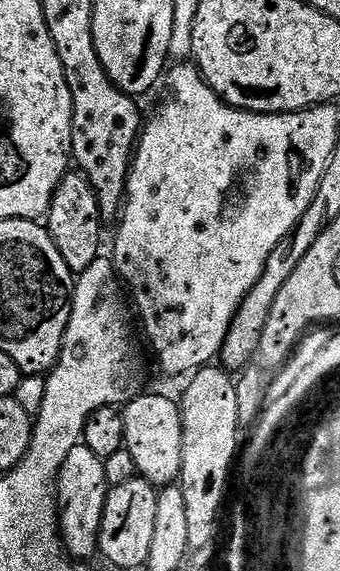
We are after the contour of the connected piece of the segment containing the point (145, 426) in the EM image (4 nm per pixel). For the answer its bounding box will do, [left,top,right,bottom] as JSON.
[123,392,182,488]

